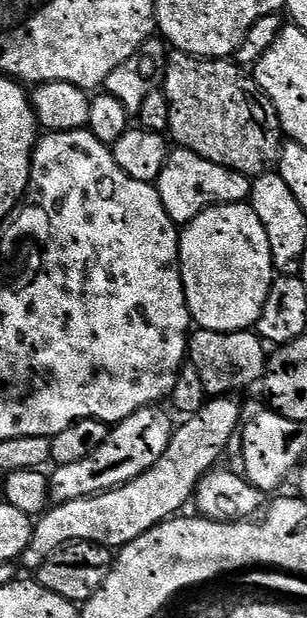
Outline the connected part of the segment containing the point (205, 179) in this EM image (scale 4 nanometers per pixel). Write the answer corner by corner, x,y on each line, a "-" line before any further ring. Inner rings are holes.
175,147
167,154
167,162
159,176
157,188
169,219
173,219
176,226
182,227
215,205
246,202
251,195
251,182
252,178
246,177
244,173
221,167
217,163
209,163
209,159
201,159
201,155
193,151

